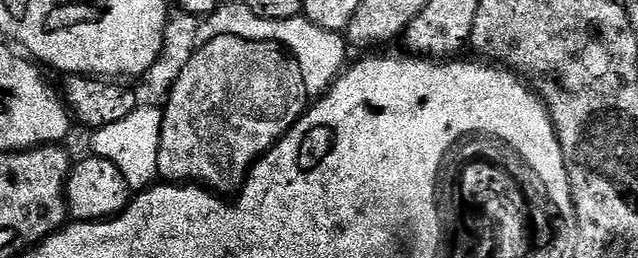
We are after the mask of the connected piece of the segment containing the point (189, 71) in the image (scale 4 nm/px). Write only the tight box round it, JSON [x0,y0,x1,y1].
[158,35,310,195]

